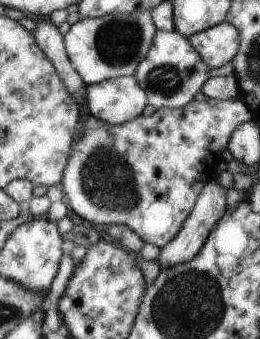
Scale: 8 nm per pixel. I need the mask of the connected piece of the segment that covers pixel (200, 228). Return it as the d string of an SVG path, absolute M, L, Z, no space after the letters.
M215 178L204 185L180 232L161 248L157 261L162 269L190 262L198 254L211 228L227 209L224 190L216 184Z

